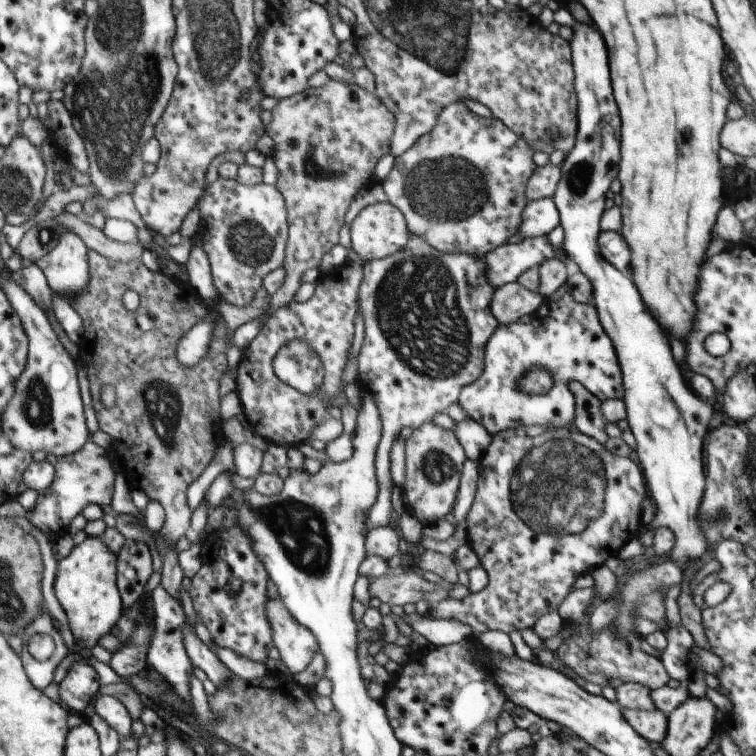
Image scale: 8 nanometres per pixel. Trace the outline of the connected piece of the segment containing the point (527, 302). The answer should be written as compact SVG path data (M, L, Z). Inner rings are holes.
M516 281L495 288L490 312L499 324L510 324L520 321L522 316L534 317L545 301L540 292L532 292Z

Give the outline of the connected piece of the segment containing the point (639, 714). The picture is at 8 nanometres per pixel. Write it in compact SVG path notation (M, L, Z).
M624 708L621 710L624 720L648 742L662 742L666 738L668 721L662 711L648 712Z

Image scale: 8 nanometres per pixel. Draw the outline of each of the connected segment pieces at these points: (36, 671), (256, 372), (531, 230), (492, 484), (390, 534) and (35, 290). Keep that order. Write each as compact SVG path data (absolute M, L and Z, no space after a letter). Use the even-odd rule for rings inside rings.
M50 628L48 634L52 634L52 638L56 644L56 652L50 660L38 662L38 660L26 650L27 645L24 646L24 650L22 650L22 660L26 660L26 672L30 672L30 680L34 680L34 684L38 684L38 688L42 688L42 690L52 682L54 670L56 670L56 666L60 664L61 660L65 657L64 654L66 654L66 648L64 648L64 644L62 644L60 634L58 634L54 628Z
M350 252L346 262L316 280L316 289L306 302L292 301L278 308L260 328L244 350L238 364L236 389L242 403L242 414L248 426L264 440L276 446L299 447L309 442L310 432L324 420L331 419L328 400L339 398L342 373L354 339L354 317L359 310L359 286L362 282L362 258ZM290 340L306 340L322 360L325 376L318 394L302 394L282 382L273 371L272 362L282 345Z
M553 198L527 202L518 234L522 238L548 236L560 224L559 212Z
M519 426L512 430L503 430L493 435L490 446L488 446L482 458L477 460L477 463L479 476L475 499L465 520L467 523L467 544L471 546L476 556L478 556L480 564L485 568L488 574L488 584L484 590L470 593L462 600L453 598L441 600L436 608L430 608L426 612L426 618L453 619L463 624L469 624L473 630L472 637L482 636L484 631L489 630L511 633L512 631L521 631L533 627L541 616L560 608L560 604L564 602L566 596L573 589L574 580L578 576L588 574L590 570L604 565L608 558L618 557L622 546L628 540L632 540L634 537L639 538L643 533L643 524L640 517L642 513L641 503L648 497L648 490L641 467L630 458L622 458L612 454L605 445L582 434L580 431L571 434L553 434L549 428L541 426Z
M394 524L372 528L366 535L368 554L392 558L404 549L401 535Z
M32 263L29 266L22 267L21 269L14 271L12 274L14 282L18 282L28 294L30 298L36 302L36 306L41 306L42 310L53 310L52 304L52 290L47 283L43 270L40 270L36 263Z

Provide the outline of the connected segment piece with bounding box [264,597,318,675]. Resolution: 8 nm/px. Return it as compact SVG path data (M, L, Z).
M268 597L264 608L272 627L273 646L278 648L280 660L290 673L300 674L308 668L318 650L317 636L292 618L282 604L282 598Z

